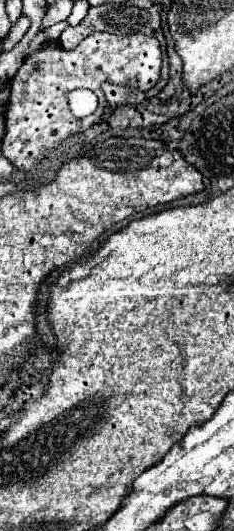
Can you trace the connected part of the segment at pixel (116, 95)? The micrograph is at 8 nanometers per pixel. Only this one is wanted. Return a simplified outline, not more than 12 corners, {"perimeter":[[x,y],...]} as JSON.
{"perimeter":[[162,68],[160,82],[148,90],[104,82],[102,90],[110,106],[138,104],[154,96],[168,78]]}

